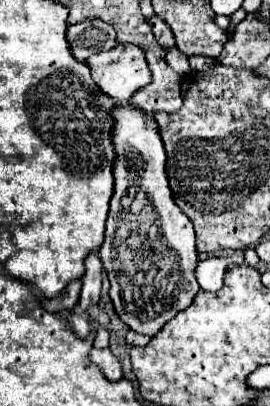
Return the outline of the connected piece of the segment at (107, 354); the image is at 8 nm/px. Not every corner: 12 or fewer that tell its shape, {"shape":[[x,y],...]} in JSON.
{"shape":[[92,348],[90,360],[108,380],[120,380],[122,368],[110,352]]}

